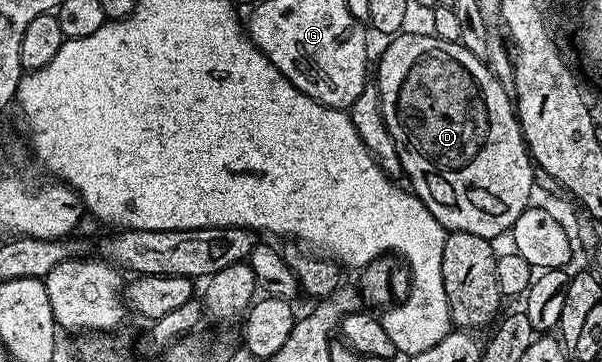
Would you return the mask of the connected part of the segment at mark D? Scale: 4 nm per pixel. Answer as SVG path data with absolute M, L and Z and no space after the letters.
M399 32L387 41L390 43L387 44L386 51L378 62L378 79L376 79L384 124L388 128L388 136L392 136L392 144L396 144L396 156L400 156L402 174L404 178L407 178L405 181L413 194L424 204L424 208L428 208L428 212L436 216L443 230L472 232L472 236L497 239L497 234L502 234L505 230L507 233L513 227L514 221L531 205L530 193L534 190L534 174L536 175L536 167L530 157L530 151L527 150L526 142L522 139L522 127L518 124L515 103L507 87L505 90L498 83L497 76L485 66L487 63L477 58L472 52L468 52L468 48L462 45L461 41L449 42L430 32L427 34L406 33Z

